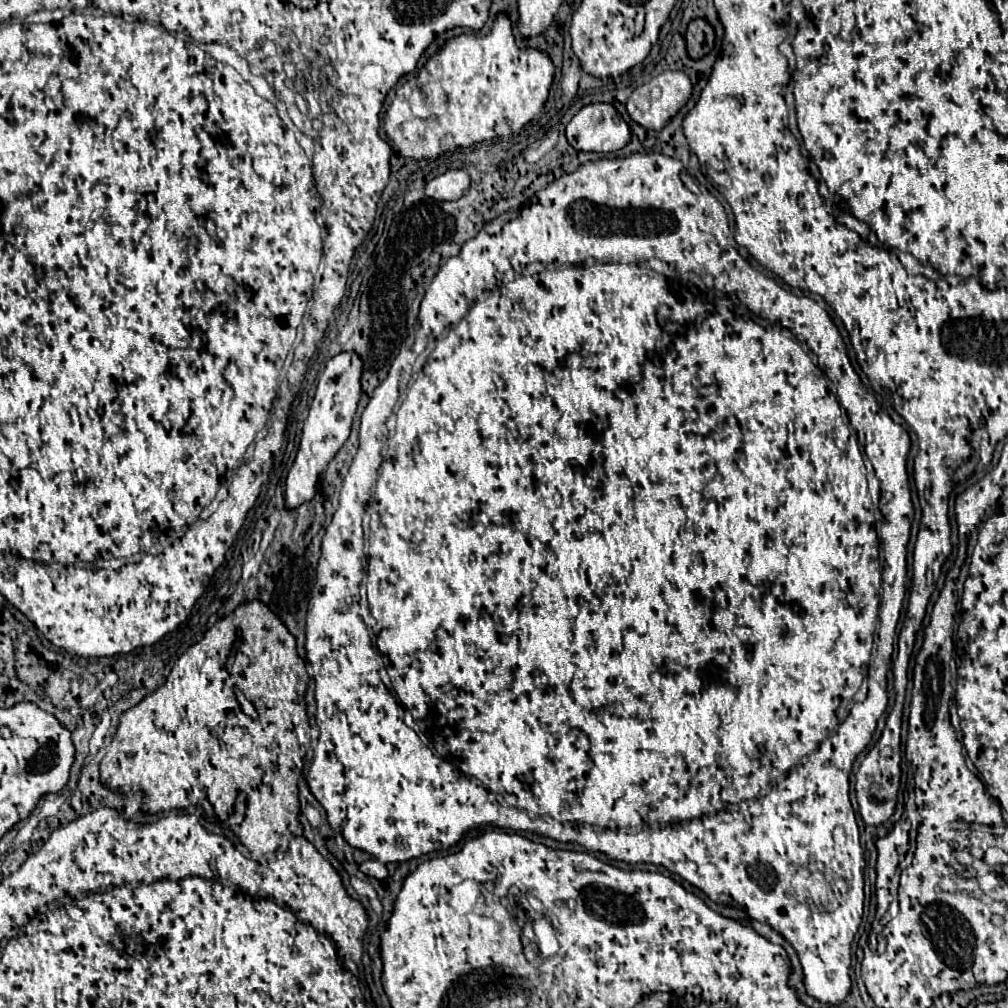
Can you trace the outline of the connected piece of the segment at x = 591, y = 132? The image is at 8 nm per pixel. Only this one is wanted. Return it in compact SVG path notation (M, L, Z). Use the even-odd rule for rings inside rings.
M589 104L567 124L567 140L583 152L617 152L631 140L627 122L611 104Z

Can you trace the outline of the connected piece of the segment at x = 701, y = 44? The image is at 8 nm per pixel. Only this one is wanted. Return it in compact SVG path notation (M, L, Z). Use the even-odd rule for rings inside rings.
M705 18L691 20L687 28L687 52L693 60L707 56L715 48L715 30Z

